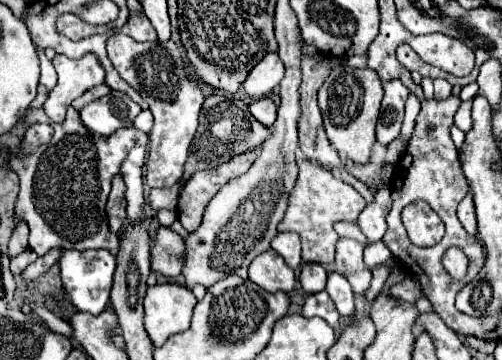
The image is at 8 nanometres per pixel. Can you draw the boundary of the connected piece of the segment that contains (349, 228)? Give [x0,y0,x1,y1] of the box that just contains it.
[334,221,367,246]

